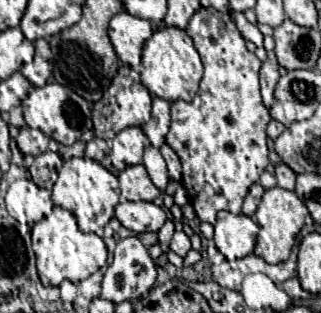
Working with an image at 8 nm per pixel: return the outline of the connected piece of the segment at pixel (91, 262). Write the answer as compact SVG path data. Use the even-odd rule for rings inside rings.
M54 207L46 219L38 221L32 227L31 238L32 249L36 253L38 273L44 287L60 285L64 279L72 283L84 281L90 275L94 275L100 267L106 265L106 257L108 257L106 243L96 233L80 231L76 217L62 207Z

